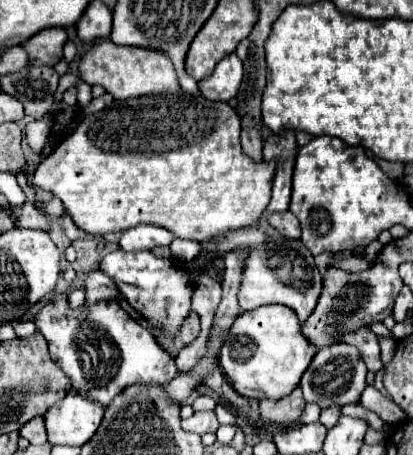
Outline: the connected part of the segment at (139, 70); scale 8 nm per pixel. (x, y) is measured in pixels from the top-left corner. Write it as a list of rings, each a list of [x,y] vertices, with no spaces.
[[[109,38],[93,44],[83,54],[79,62],[79,76],[91,86],[93,84],[103,86],[117,100],[127,100],[127,98],[145,96],[145,94],[161,94],[161,92],[177,94],[179,90],[173,62],[163,52],[141,50],[133,46],[117,46]]]

